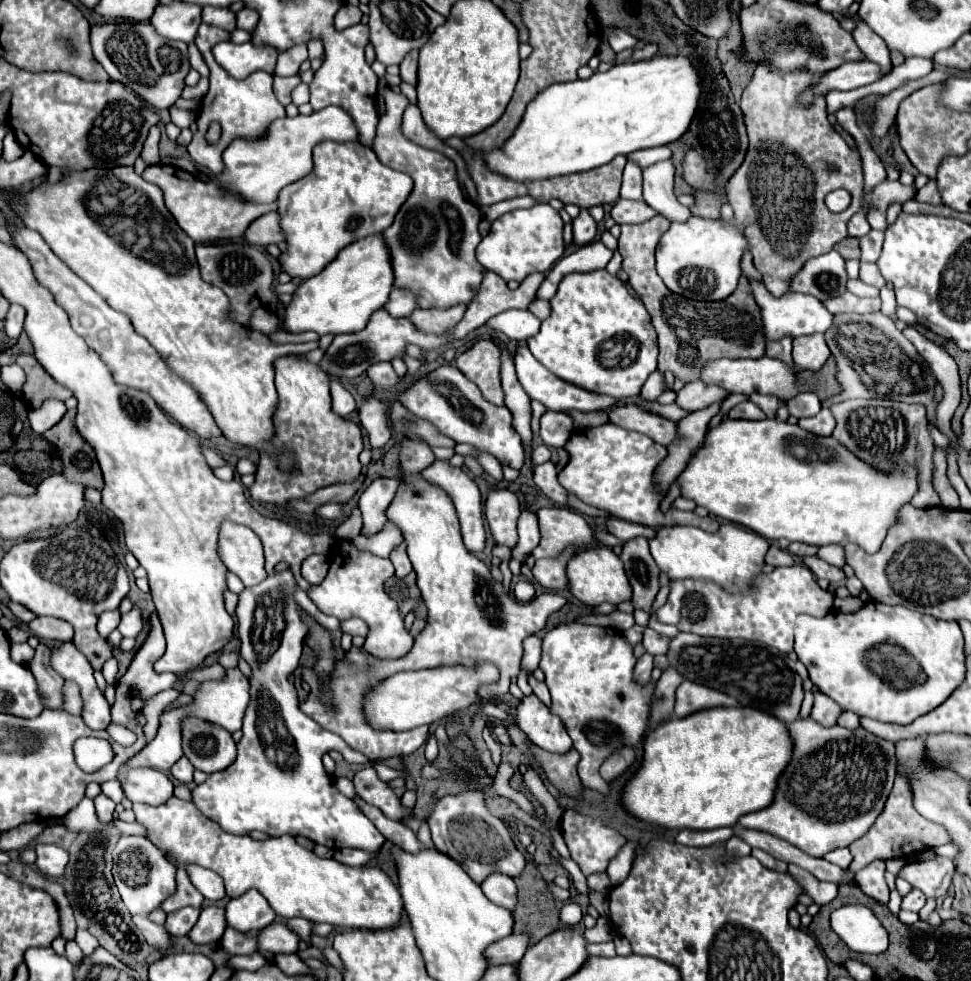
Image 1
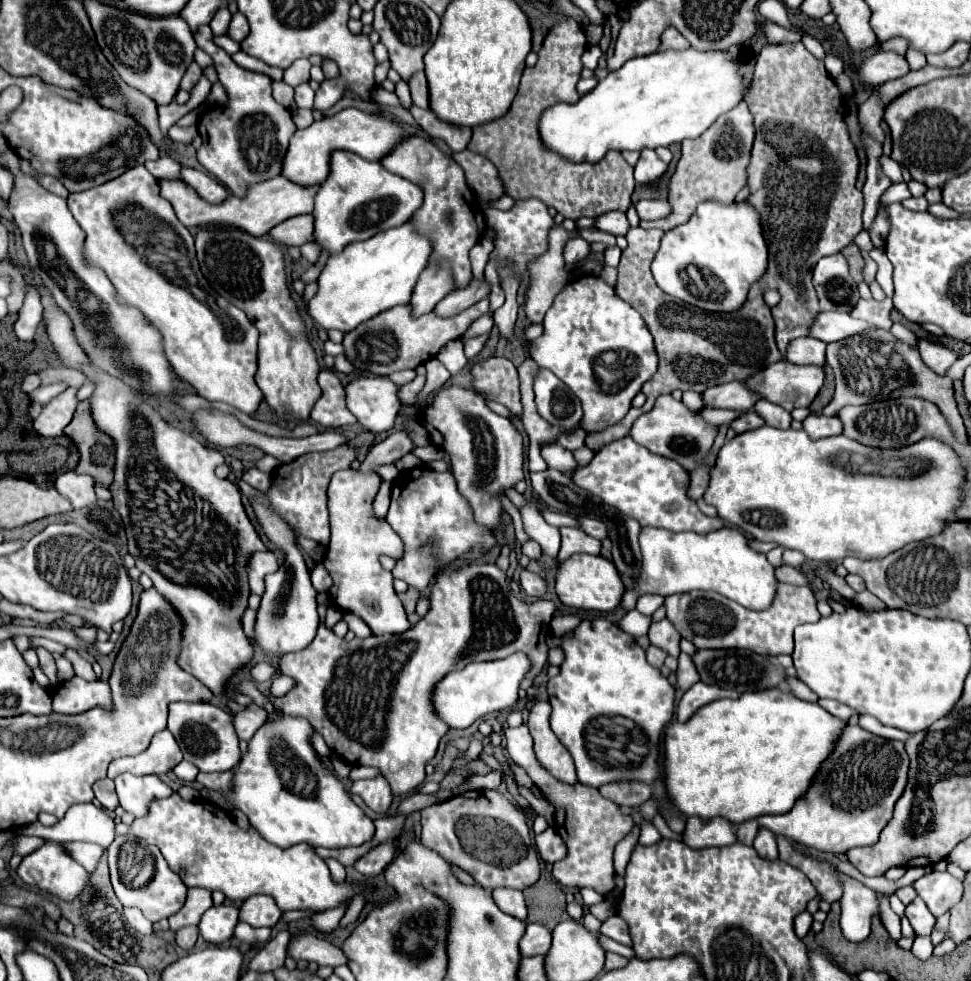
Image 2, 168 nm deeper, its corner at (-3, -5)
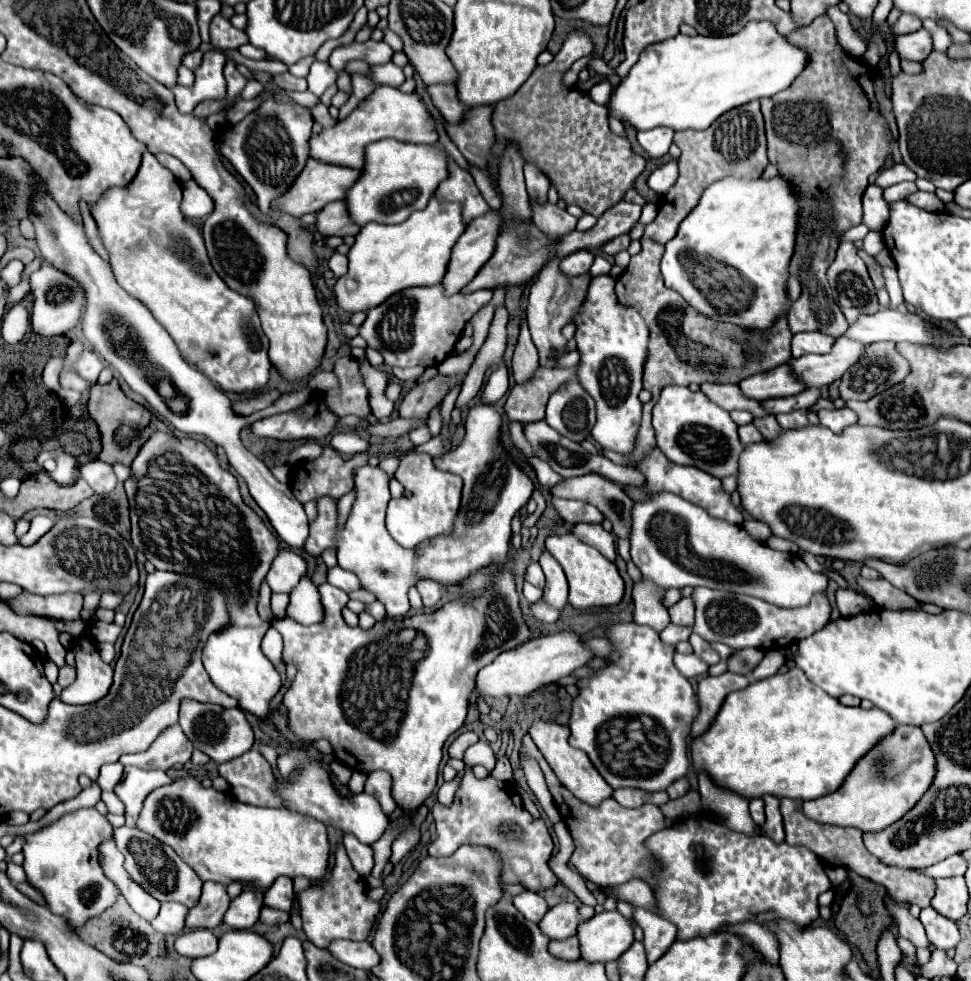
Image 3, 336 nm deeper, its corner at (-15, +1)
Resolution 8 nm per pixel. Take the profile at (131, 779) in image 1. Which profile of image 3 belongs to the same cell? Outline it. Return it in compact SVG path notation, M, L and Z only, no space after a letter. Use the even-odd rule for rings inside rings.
M134 766L124 768L124 778L114 788L118 798L126 806L126 814L138 816L142 810L144 798L160 786L172 784L172 778L164 770L140 770Z

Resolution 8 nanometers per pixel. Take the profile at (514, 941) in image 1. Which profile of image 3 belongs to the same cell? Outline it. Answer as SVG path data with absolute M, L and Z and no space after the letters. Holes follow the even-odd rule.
M558 904L546 912L538 926L550 940L564 940L576 934L578 922L580 916L574 904Z

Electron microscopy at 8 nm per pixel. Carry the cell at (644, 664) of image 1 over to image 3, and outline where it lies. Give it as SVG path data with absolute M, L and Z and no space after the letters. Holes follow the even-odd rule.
M668 624L666 630L660 632L660 640L668 646L676 646L678 642L684 642L688 640L688 636L692 634L692 628L684 628L684 626L672 626Z

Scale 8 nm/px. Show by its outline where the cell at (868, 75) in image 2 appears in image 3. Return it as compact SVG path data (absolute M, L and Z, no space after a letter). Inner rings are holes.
M922 28L914 34L898 36L896 38L896 52L900 60L914 60L914 62L924 62L928 54L932 52L932 40L930 34Z

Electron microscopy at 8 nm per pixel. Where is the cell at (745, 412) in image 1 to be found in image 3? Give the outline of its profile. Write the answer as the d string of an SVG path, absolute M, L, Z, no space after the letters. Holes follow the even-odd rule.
M770 414L770 416L764 416L764 418L754 418L752 420L752 424L760 430L760 434L766 438L766 440L770 440L770 438L774 438L782 428L778 426L778 422L776 422L776 418Z

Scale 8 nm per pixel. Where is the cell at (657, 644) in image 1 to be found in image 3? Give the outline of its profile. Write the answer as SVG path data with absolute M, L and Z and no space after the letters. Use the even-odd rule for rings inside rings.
M682 598L670 610L670 622L676 626L692 626L694 624L694 606L690 598Z

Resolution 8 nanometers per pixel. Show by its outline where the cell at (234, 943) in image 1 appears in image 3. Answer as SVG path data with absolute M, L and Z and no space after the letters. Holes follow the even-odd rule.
M262 908L260 912L260 922L268 924L268 926L274 926L274 924L284 924L290 920L290 914L288 912L282 912L282 910L272 910L272 908Z

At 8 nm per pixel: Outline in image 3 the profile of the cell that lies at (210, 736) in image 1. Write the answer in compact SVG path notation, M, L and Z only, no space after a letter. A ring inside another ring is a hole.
M184 698L180 702L180 722L178 722L194 744L196 750L208 754L216 764L230 762L240 754L248 752L254 744L254 732L246 720L246 714L240 708L222 708L218 704L204 704Z

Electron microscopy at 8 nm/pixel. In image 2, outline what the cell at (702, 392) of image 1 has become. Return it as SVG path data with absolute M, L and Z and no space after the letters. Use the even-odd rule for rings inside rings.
M720 384L716 388L708 388L704 394L704 402L708 408L732 408L732 410L750 410L756 400L762 396L756 396L746 384Z

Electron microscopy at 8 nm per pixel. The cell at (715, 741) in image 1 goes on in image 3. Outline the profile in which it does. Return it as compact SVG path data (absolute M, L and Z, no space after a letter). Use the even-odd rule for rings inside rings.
M790 668L728 694L710 728L690 740L690 756L696 774L706 772L716 786L732 790L742 798L752 800L770 794L776 798L806 802L836 790L840 778L852 770L852 762L856 762L864 750L870 750L876 744L876 738L882 738L892 728L894 720L886 712L878 708L862 710L860 706L842 706L836 698L812 684L800 668Z

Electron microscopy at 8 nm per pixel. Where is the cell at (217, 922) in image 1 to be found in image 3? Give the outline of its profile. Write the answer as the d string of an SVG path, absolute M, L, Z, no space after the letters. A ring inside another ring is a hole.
M244 890L238 898L230 902L230 908L224 914L224 924L234 930L252 928L258 922L258 914L262 908L264 892L260 890Z

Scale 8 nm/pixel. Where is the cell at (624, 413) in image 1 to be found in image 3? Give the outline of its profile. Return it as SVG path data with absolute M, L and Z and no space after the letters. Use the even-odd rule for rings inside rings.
M666 386L652 410L652 426L658 448L676 464L696 466L716 478L738 472L738 456L744 448L736 434L736 424L730 414L710 402L702 392L692 392L684 386Z

